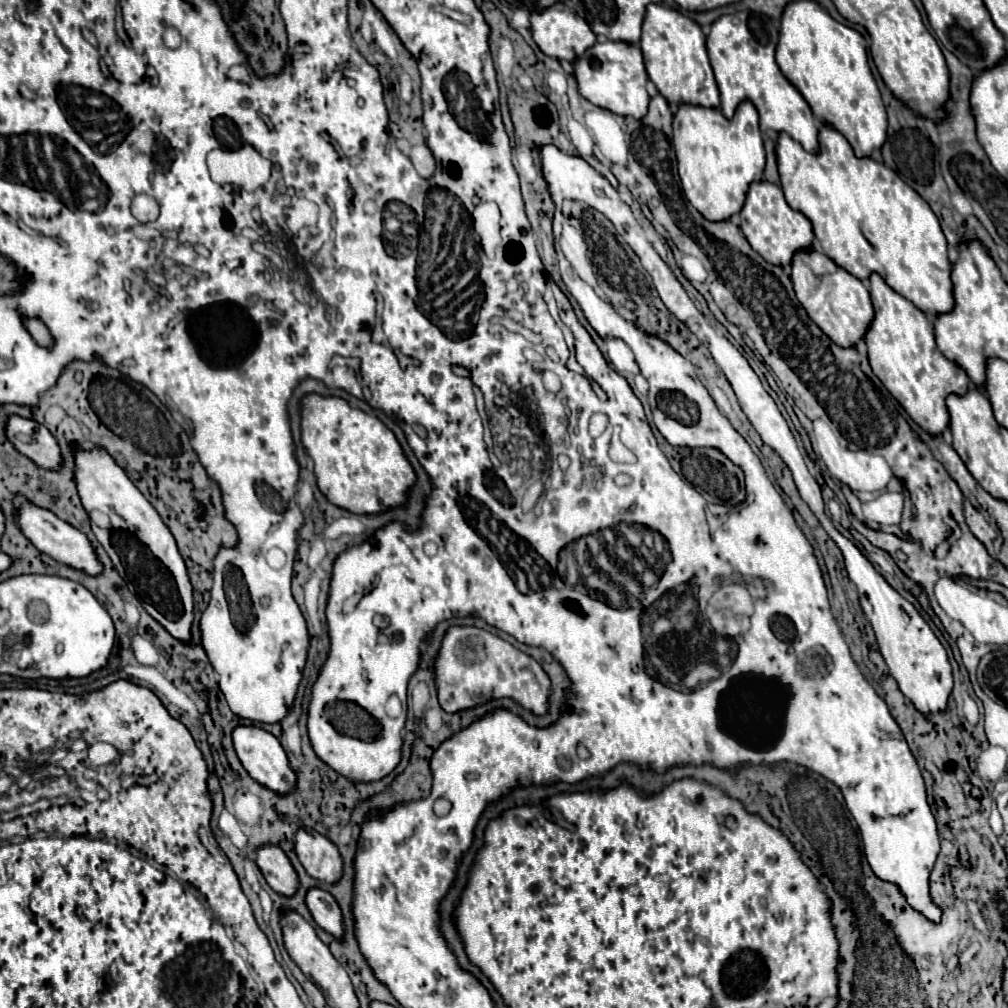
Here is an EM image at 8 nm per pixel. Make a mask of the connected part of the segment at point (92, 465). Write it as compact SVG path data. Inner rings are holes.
M72 444L74 450L74 480L80 502L86 512L100 510L110 518L112 528L100 528L92 522L92 532L108 552L116 572L124 578L128 590L136 594L144 610L158 620L174 638L190 640L190 626L194 620L192 584L186 574L184 560L176 548L172 532L166 528L154 506L142 496L126 472L114 462L106 448L94 446L90 450Z

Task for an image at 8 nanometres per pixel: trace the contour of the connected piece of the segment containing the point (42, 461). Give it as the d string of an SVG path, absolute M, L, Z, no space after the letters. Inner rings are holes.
M8 416L6 420L6 436L10 444L38 466L56 470L60 466L60 448L54 436L36 420L28 420L22 416Z

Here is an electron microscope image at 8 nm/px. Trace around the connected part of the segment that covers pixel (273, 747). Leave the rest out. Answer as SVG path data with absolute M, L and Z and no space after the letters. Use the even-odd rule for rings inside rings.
M236 726L232 730L232 742L234 742L236 756L242 762L244 770L256 782L260 782L262 786L266 786L266 788L270 788L270 790L274 790L278 794L286 794L286 792L294 790L296 774L292 772L292 768L288 764L288 758L286 758L286 752L280 746L276 736L272 736L270 732L266 732L262 728L256 728L256 726Z

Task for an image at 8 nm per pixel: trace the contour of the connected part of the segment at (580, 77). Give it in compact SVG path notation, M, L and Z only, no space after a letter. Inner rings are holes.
M596 42L578 62L574 62L574 78L578 82L580 94L592 104L606 108L620 116L632 116L636 120L644 118L648 112L648 90L646 80L648 74L644 70L642 52L636 46L624 42Z

